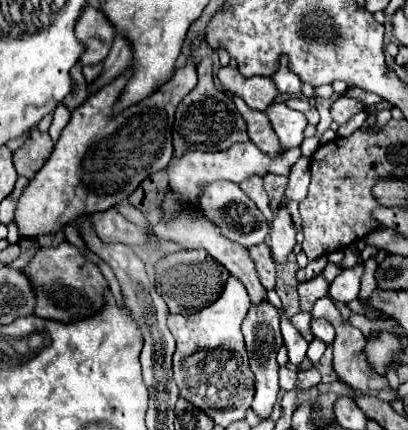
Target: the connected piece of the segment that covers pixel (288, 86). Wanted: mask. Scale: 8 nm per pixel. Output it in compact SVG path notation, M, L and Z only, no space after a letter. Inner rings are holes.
M281 68L281 72L275 72L273 80L275 80L279 92L283 92L283 94L291 94L291 96L301 96L303 94L301 78L297 74L289 72L287 68Z

